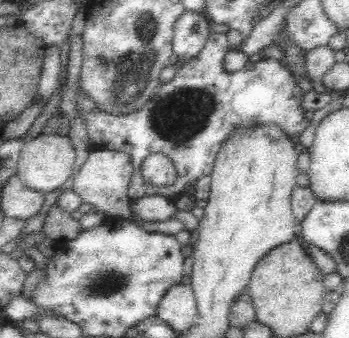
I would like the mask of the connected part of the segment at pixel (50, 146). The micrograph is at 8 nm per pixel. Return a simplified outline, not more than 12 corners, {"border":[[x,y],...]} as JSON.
{"border":[[40,134],[20,152],[16,174],[46,194],[73,175],[68,136]]}

